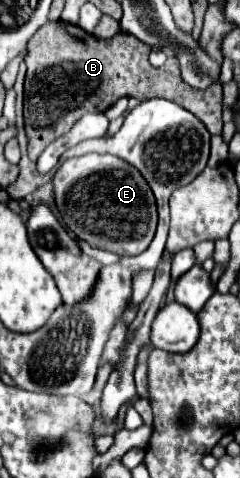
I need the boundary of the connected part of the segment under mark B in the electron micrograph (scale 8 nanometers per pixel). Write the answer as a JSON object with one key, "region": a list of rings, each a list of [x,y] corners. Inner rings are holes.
{"region":[[[56,21],[46,23],[36,31],[36,35],[28,43],[28,55],[24,59],[28,73],[24,83],[24,121],[26,121],[26,135],[28,135],[28,153],[30,159],[38,159],[38,155],[52,143],[56,137],[68,133],[72,125],[86,113],[104,113],[112,107],[120,97],[136,97],[138,101],[148,101],[152,97],[164,97],[174,101],[194,113],[210,131],[210,135],[222,133],[222,87],[212,85],[208,91],[196,91],[186,87],[180,77],[178,59],[172,57],[172,69],[156,69],[148,61],[148,45],[128,33],[118,33],[110,41],[100,41],[94,35],[82,31],[76,25]]]}

